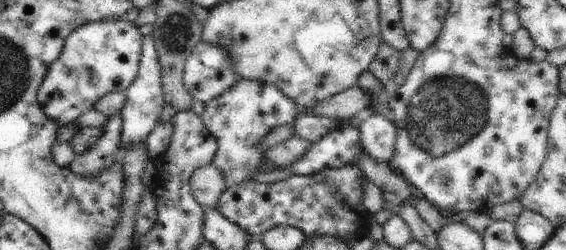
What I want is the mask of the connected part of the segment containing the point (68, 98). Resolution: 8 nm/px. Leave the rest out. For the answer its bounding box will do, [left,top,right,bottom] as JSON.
[37,18,143,127]

